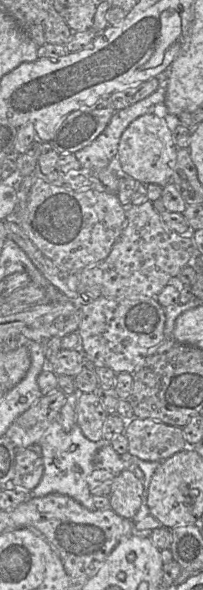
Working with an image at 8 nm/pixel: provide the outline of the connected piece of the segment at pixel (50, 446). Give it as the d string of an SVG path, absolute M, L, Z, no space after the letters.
M58 420L53 421L39 442L44 472L39 484L29 492L29 497L57 493L73 498L89 510L95 510L87 480L95 469L95 455L105 443L104 440L93 442L87 439L77 424L67 433Z

